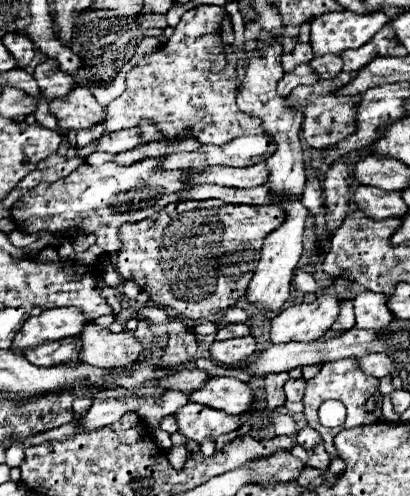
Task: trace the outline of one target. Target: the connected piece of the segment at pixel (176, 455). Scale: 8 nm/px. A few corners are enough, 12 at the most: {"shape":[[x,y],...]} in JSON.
{"shape":[[186,442],[174,444],[168,460],[174,468],[182,468],[188,458]]}

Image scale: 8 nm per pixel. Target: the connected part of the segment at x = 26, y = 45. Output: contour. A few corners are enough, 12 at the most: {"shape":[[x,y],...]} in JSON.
{"shape":[[20,32],[2,42],[18,60],[20,68],[34,58],[34,44]]}

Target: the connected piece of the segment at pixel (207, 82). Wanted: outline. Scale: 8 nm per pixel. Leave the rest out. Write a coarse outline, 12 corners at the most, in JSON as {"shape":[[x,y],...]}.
{"shape":[[224,8],[186,11],[126,74],[105,134],[146,120],[168,140],[258,128],[234,100]]}

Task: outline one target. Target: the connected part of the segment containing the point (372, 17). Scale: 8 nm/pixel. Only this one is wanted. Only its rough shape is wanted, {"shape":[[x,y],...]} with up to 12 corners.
{"shape":[[330,12],[310,24],[316,56],[360,48],[390,18]]}

